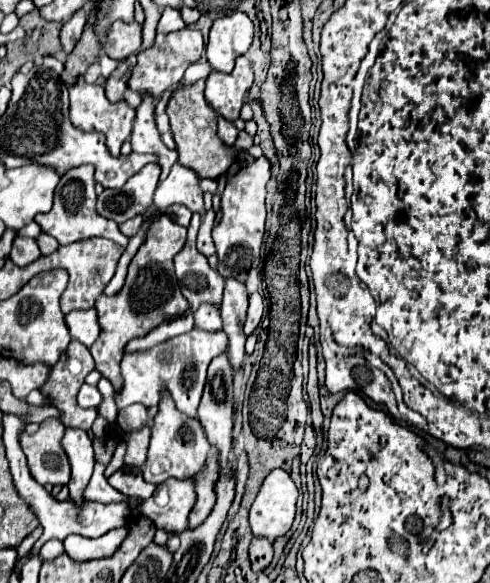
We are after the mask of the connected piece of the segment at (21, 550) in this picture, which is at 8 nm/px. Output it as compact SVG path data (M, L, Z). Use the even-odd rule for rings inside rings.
M39 525L24 541L17 547L17 560L20 560L24 557L31 549L32 545L39 539L40 535L42 535L43 528Z

